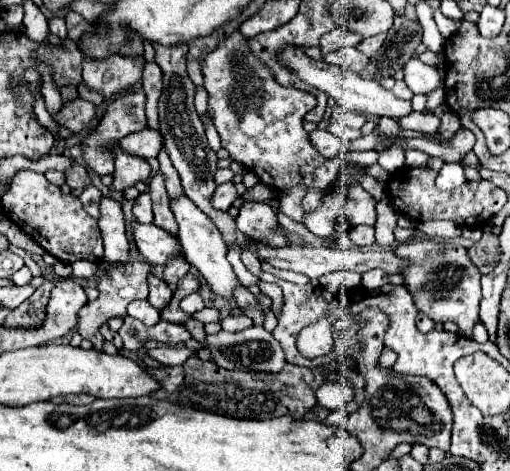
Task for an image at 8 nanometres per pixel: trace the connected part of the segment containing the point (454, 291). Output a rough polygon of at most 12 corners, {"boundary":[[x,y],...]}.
{"boundary":[[445,241],[395,249],[417,311],[453,321],[479,323],[481,273]]}

